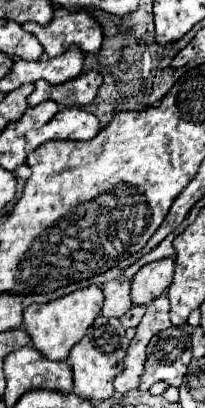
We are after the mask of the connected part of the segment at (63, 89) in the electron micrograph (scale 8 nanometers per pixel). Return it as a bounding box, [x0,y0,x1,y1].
[28,70,102,106]

